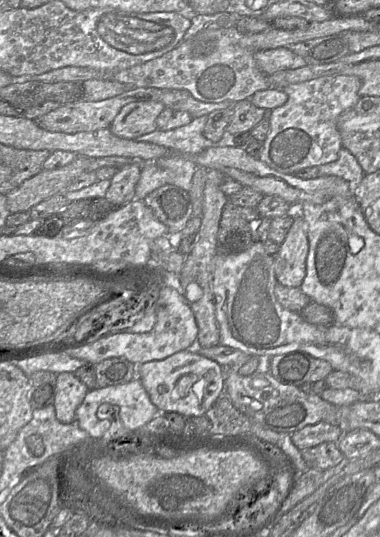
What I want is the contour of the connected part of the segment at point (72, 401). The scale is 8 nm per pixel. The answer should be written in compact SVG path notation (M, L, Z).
M58 373L53 403L57 419L62 423L73 422L76 410L88 391L88 387L74 373Z

